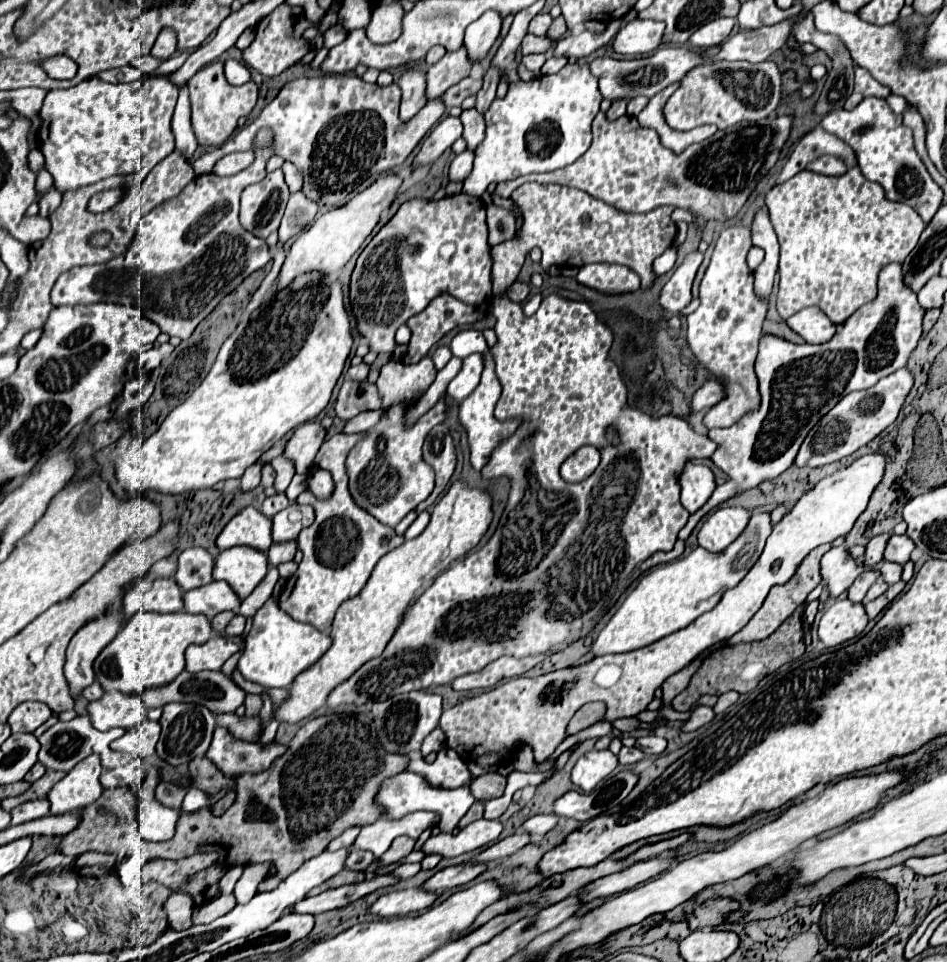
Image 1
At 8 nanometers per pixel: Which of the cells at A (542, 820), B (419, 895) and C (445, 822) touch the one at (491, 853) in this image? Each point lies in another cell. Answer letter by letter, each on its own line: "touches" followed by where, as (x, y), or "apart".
A: touches (524, 832)
B: apart
C: apart

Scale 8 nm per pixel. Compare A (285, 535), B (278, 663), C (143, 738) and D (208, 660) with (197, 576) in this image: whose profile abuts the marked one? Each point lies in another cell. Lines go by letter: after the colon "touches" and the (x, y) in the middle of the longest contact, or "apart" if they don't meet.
A: apart
B: apart
C: apart
D: apart

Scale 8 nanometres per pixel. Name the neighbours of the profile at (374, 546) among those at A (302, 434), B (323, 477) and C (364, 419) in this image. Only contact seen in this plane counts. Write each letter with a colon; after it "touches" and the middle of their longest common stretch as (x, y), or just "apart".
A: touches (317, 453)
B: touches (333, 482)
C: touches (354, 432)

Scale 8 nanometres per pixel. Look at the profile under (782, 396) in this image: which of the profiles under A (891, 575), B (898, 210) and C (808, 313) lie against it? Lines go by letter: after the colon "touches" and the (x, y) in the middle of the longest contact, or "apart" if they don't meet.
A: apart
B: touches (876, 292)
C: touches (823, 342)

